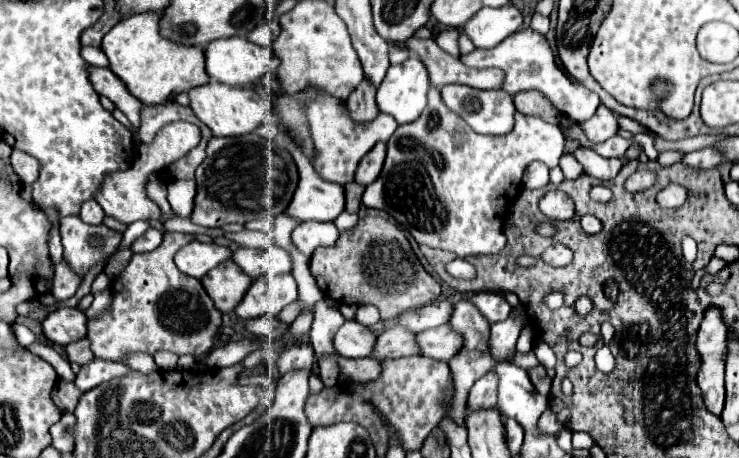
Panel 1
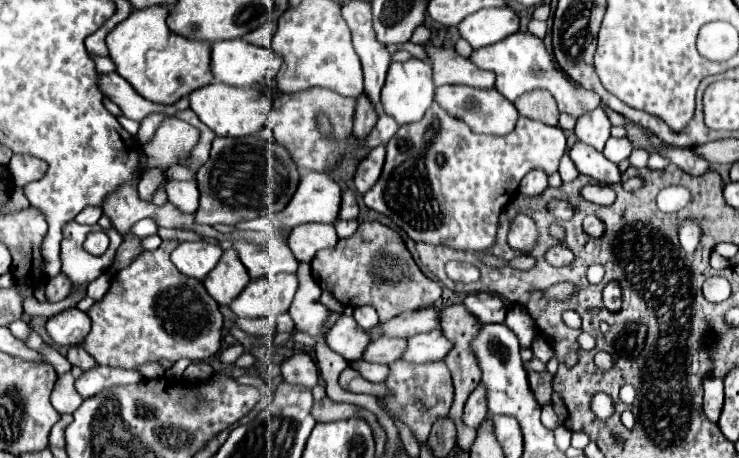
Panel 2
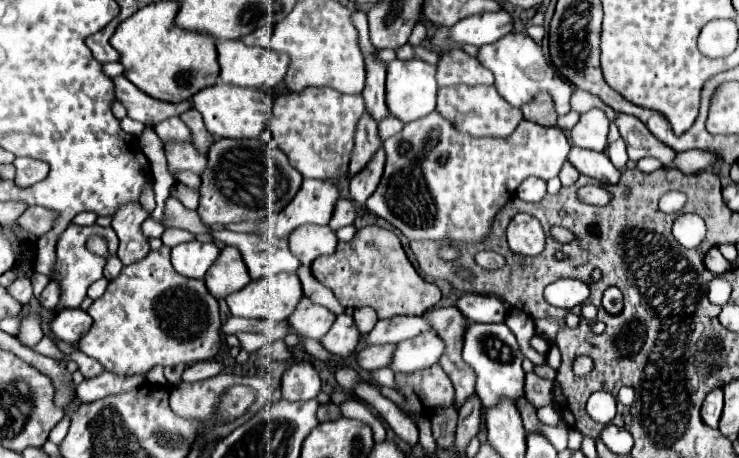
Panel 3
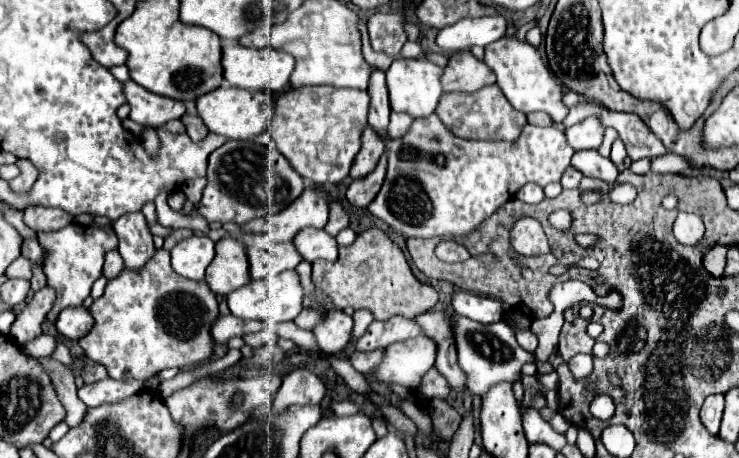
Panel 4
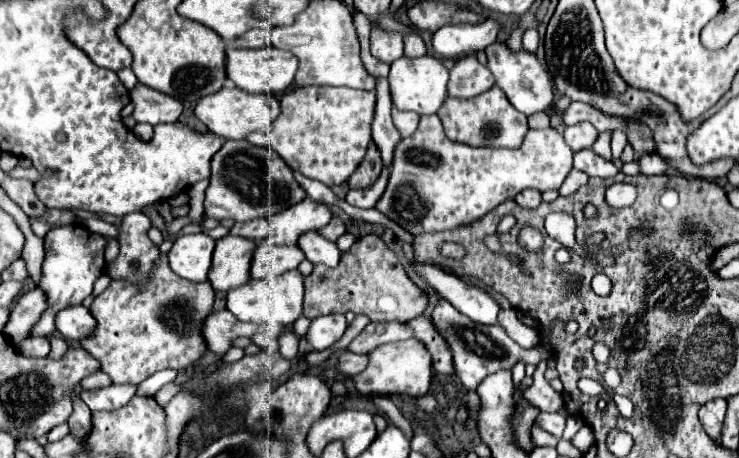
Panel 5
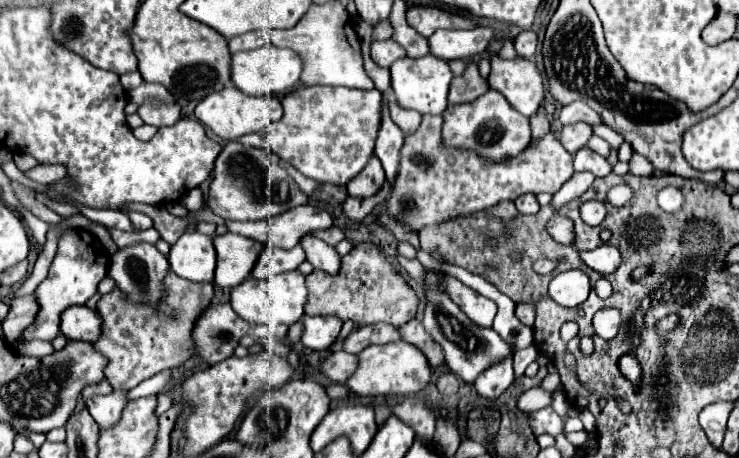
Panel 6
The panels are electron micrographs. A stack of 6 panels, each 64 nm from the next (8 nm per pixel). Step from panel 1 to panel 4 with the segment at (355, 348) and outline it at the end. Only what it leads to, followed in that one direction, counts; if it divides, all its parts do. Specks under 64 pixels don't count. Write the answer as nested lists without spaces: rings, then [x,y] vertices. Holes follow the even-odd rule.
[[[328,312],[326,320],[314,330],[318,346],[326,354],[338,354],[344,352],[344,348],[352,340],[352,316],[344,312]]]

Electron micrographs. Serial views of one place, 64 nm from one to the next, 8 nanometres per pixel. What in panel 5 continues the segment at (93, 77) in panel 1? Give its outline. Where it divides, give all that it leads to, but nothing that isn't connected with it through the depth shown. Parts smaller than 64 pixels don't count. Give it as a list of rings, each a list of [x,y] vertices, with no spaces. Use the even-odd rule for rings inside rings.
[[[142,84],[130,90],[130,100],[134,104],[132,118],[136,122],[146,122],[156,126],[166,122],[176,122],[178,116],[182,114],[182,104],[176,98],[156,92]]]

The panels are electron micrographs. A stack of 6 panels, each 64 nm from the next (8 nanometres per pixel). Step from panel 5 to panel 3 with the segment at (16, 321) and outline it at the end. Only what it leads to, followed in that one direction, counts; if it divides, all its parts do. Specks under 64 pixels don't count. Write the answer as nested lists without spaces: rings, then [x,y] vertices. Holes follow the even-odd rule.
[[[50,280],[50,284],[44,288],[42,296],[40,296],[40,306],[50,310],[60,302],[60,284],[56,284],[56,280]],[[30,314],[22,320],[22,326],[20,326],[20,334],[18,334],[20,342],[26,344],[26,346],[36,346],[40,340],[42,340],[42,330],[40,330],[40,318],[38,314]]]

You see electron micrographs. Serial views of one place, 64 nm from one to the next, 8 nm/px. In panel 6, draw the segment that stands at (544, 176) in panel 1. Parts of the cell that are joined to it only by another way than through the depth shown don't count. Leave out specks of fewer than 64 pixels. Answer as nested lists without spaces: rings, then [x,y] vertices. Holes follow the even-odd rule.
[[[524,194],[524,196],[518,196],[516,198],[516,208],[522,212],[522,214],[536,214],[540,210],[540,204],[536,200],[536,194]]]

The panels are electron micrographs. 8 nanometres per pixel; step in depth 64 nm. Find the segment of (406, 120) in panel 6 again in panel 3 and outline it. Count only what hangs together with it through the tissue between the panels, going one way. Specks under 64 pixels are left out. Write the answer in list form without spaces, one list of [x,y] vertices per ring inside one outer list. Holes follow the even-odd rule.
[[[386,116],[384,120],[378,122],[378,136],[380,136],[380,140],[384,142],[386,138],[398,134],[402,128],[404,128],[404,122],[400,122],[400,120],[394,118],[394,116]]]

